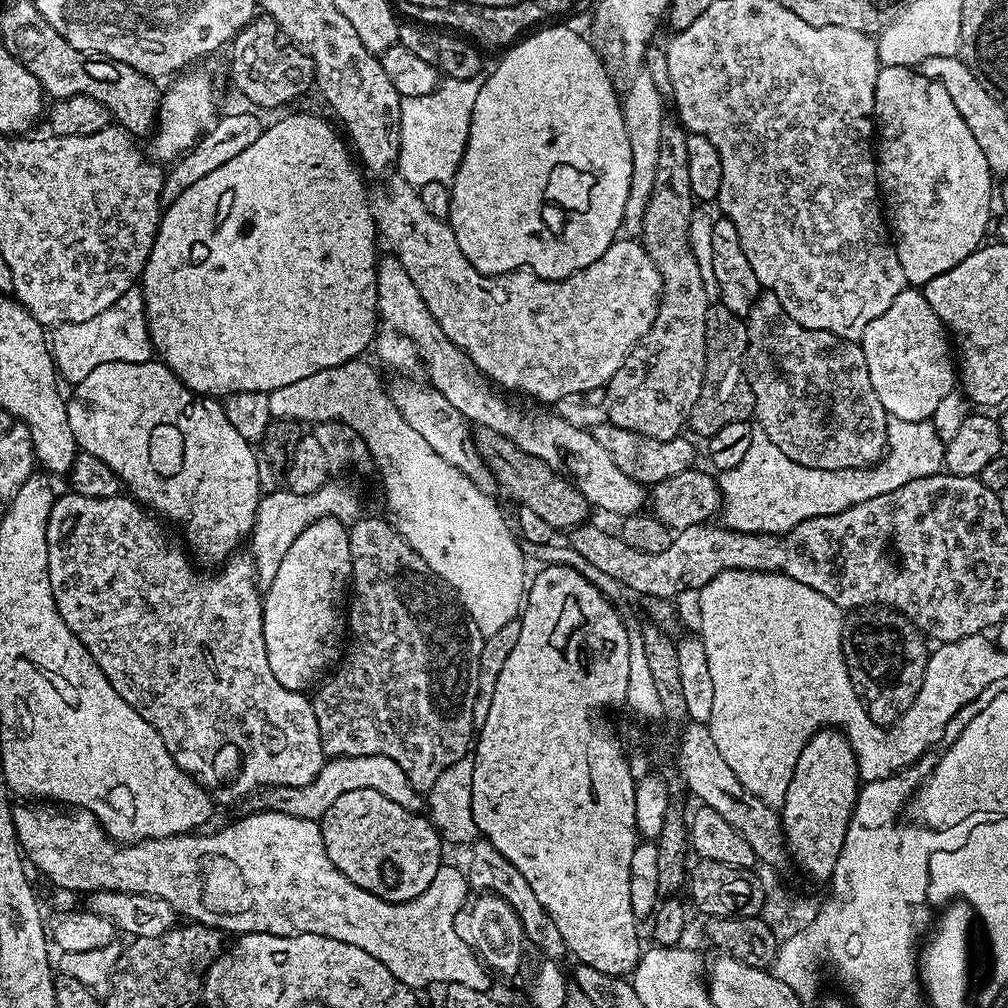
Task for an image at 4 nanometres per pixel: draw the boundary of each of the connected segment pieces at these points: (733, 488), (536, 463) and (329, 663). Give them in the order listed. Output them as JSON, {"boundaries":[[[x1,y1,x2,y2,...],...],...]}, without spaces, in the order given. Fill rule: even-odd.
{"boundaries":[[[889,419,888,447,877,464,869,464,866,468,817,468,786,458,786,454,782,454,782,450,778,450,778,446,774,446,774,442,770,442,770,438,766,438,766,434,761,428,753,427,750,450,746,450,746,458,742,458,742,462,738,462,738,466,720,472,718,476,722,497,722,517,724,516,723,527,735,528,742,532,783,534,798,522,826,514,838,514,858,502,866,502,869,496,898,490,898,486,902,486,914,478,939,476,944,468,945,443,931,420,908,422]],[[477,427,474,432,476,450,482,454,486,466,496,479,499,491,513,496,517,505,525,504,535,510,550,526,557,530,571,530,589,519,590,505,584,495,577,490,571,479,559,476,553,465,538,456,526,454,516,443,490,428]],[[327,516,306,526,306,530,302,530,302,534,294,538,294,546,286,550,286,558,282,558,278,565,274,582,270,582,262,596,266,658,270,658,270,670,274,670,274,678,278,678,278,682,282,682,286,690,304,692,308,687,311,689,341,659,342,645,346,640,346,593,351,579,352,555,348,528,345,521,338,520,335,516]]]}

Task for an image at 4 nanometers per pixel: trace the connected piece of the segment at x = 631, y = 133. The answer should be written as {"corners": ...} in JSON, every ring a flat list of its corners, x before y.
{"corners":[[640,70,635,73,632,85,623,95,624,121,626,122,626,135,630,137,630,162,632,173,630,174,630,194,626,198,626,210,624,211,623,231,629,237,640,236,640,227,644,222,644,211,648,205,650,194,654,190,656,171,658,170,658,145,662,139,662,122,666,118,666,101,658,94,650,75]]}

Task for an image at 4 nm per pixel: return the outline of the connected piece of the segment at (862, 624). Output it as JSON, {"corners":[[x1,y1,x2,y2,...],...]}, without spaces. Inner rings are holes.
{"corners":[[869,606,849,611,844,616,842,650,848,673,864,708,876,724,893,724,914,702,922,690,922,678,930,655,929,641,911,620,887,606]]}

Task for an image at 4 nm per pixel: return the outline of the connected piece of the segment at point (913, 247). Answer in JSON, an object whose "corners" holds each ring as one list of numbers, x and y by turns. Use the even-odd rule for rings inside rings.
{"corners":[[883,66,878,74,878,82,874,86,875,131,878,133,878,143,874,148,876,157,876,175,878,187,882,193,883,203,886,205,887,215,890,217,890,228,894,233,894,243,898,262,902,262,902,274,906,274,908,284,922,286,930,282,930,278,938,278,938,274,946,274,954,266,958,266,967,256,981,247,986,240,988,221,993,219,992,196,994,200,994,173,982,155,982,149,978,142,974,142,974,134,970,134,970,126,962,122,962,114,958,114,958,106,954,106,950,94,946,94,946,86,942,86,937,80,923,76,915,67,903,68,902,66]]}

